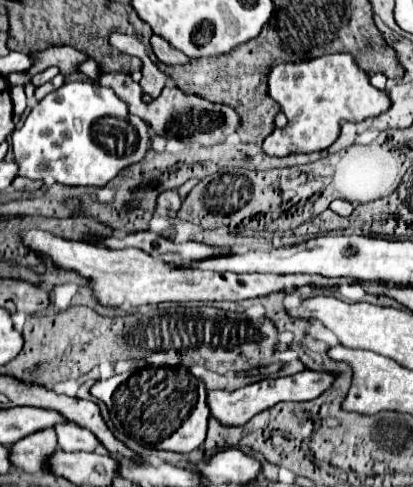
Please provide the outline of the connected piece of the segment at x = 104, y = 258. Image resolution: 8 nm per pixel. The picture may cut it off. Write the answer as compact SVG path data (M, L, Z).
M30 229L22 233L26 247L40 255L48 255L58 267L74 269L86 279L92 279L96 299L102 305L140 307L162 301L242 301L252 297L266 297L278 291L294 291L300 287L346 287L362 285L358 279L326 279L322 275L262 275L262 273L214 273L198 271L196 267L180 267L154 259L140 249L108 249L86 241L68 241L48 231Z

